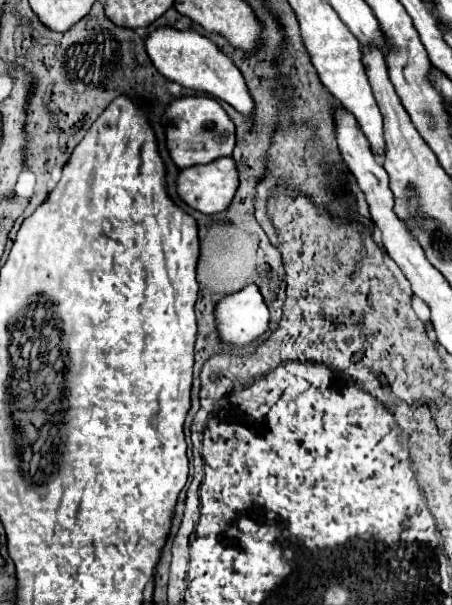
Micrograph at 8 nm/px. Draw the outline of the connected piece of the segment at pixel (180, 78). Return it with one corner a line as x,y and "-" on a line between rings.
160,26
144,36
144,44
146,44
146,52
148,52
152,64
168,80
182,84
184,88
208,92
208,94
216,96
218,100
228,102
232,108
236,108
246,118
254,116
256,104
252,100
252,94
246,86
242,72
206,36
202,36
194,30
178,30
174,26

